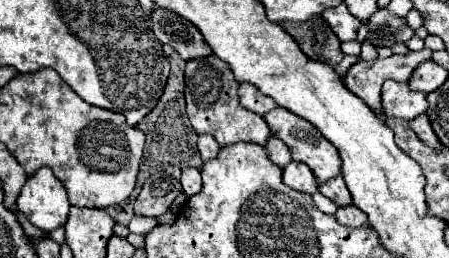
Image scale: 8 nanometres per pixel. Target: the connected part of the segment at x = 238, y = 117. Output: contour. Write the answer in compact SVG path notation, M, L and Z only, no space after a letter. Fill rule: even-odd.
M217 56L189 60L185 66L185 86L187 116L197 134L211 134L221 148L237 142L253 142L259 146L267 146L271 132L259 114L249 112L239 104L239 82L235 80L229 64L225 64Z

